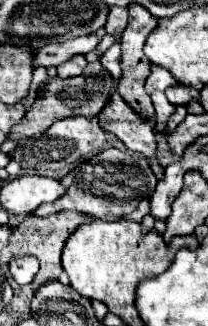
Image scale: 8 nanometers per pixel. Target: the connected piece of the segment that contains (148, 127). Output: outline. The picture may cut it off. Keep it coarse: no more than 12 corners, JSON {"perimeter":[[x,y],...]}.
{"perimeter":[[118,92],[98,116],[102,130],[148,158],[158,180],[156,122],[140,118]]}

